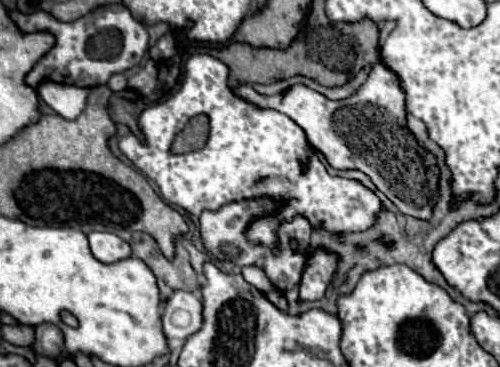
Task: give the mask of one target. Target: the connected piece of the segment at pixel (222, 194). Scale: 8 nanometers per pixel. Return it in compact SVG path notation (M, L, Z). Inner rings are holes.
M208 54L192 56L186 62L186 76L180 90L166 102L146 108L140 114L140 128L146 136L146 144L140 144L140 140L136 140L136 136L130 134L120 140L120 150L138 170L142 170L150 180L156 182L162 196L170 204L184 208L192 216L200 216L200 212L204 210L218 210L220 206L234 200L272 196L276 202L282 204L282 208L278 210L276 216L252 222L252 226L248 228L248 240L256 244L260 242L274 248L278 224L282 220L290 220L296 214L304 214L312 226L324 224L330 232L360 232L370 228L374 222L374 214L380 210L378 196L366 190L356 180L330 176L322 166L322 162L316 158L316 150L312 150L308 142L302 138L302 128L298 124L294 124L286 114L280 114L276 110L260 110L254 104L234 96L228 86L228 76L230 76L228 66L216 60L214 56ZM198 114L206 114L210 118L210 138L206 146L182 156L170 154L170 144L174 142L174 136L188 124L190 118Z

